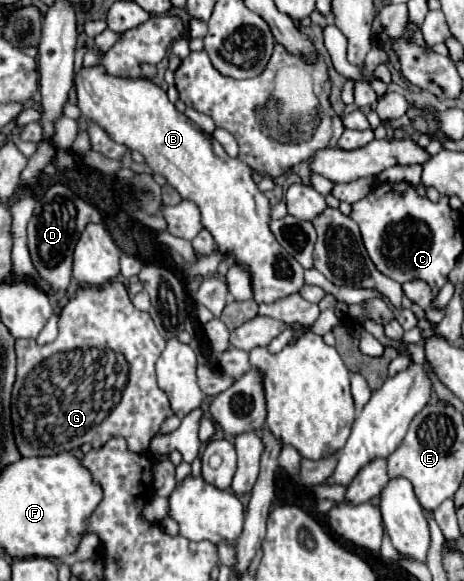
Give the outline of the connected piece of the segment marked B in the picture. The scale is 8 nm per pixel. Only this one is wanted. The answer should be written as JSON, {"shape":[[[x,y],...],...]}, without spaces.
{"shape":[[[97,64],[91,68],[81,66],[81,70],[75,74],[75,92],[77,92],[77,104],[83,112],[83,116],[91,122],[97,122],[115,142],[127,146],[129,150],[137,150],[143,154],[147,166],[153,172],[159,172],[165,176],[165,180],[181,194],[181,198],[191,200],[201,210],[201,224],[213,234],[217,248],[221,252],[231,252],[235,262],[247,264],[253,274],[253,300],[257,304],[261,302],[275,302],[279,298],[285,298],[293,292],[299,292],[303,282],[303,268],[301,264],[285,252],[279,242],[275,240],[273,232],[269,230],[269,200],[265,194],[259,192],[257,184],[253,182],[253,168],[239,158],[229,158],[223,146],[211,136],[205,134],[197,124],[193,124],[185,114],[179,114],[175,110],[175,104],[169,102],[167,92],[153,84],[149,78],[121,78],[111,76],[107,70]]]}

